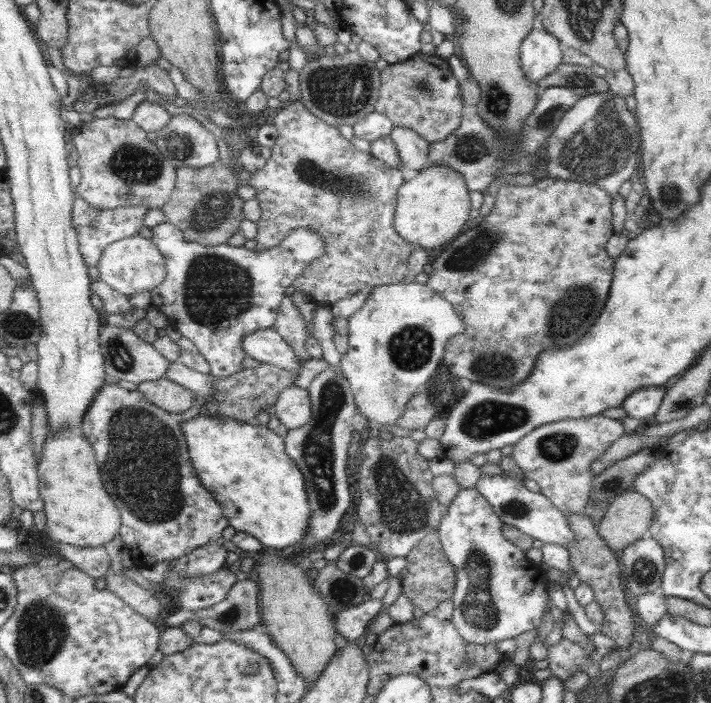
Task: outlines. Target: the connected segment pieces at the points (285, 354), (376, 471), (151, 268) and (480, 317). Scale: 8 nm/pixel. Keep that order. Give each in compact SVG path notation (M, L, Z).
M263 329L244 340L248 356L259 362L274 364L288 371L301 371L302 362L275 329Z
M376 435L366 436L364 446L360 451L358 489L360 501L358 502L358 518L366 528L366 534L371 542L377 545L377 553L382 560L407 557L417 545L425 539L434 528L440 528L448 507L441 504L437 498L436 490L432 485L434 476L429 471L429 462L419 454L419 441L410 437L394 437L383 440Z
M140 235L124 238L109 245L102 254L98 272L100 279L117 292L132 297L135 294L156 290L167 278L165 255L159 250L152 238Z
M546 177L537 179L528 186L514 186L503 184L494 195L493 208L484 216L479 224L473 224L466 231L453 239L449 246L445 246L434 256L432 263L433 272L428 275L426 284L438 294L444 296L448 304L455 310L457 316L463 322L463 336L455 334L445 343L445 356L443 363L447 370L458 378L467 378L473 382L487 383L496 389L505 389L513 386L530 375L534 365L535 356L541 350L561 348L573 344L577 338L581 338L589 326L593 326L597 314L605 306L609 294L609 286L612 284L613 262L605 252L604 246L607 239L614 233L611 224L611 197L600 187L588 182L575 182L569 179Z

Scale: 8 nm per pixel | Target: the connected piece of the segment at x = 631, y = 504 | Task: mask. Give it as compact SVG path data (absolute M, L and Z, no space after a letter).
M627 490L617 494L595 526L600 538L614 552L641 539L652 521L651 503L638 492Z

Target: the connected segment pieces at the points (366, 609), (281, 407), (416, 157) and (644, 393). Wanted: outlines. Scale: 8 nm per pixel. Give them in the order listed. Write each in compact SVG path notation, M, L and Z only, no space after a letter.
M370 599L349 610L335 612L335 627L346 640L362 641L369 632L370 623L385 608L382 599Z
M292 386L280 394L274 406L276 417L287 428L305 426L312 416L312 401L308 389Z
M396 126L390 134L400 154L400 166L417 170L425 170L432 165L429 156L431 143L416 130L406 126Z
M642 387L634 390L623 400L621 407L625 414L644 423L657 412L664 396L664 387Z

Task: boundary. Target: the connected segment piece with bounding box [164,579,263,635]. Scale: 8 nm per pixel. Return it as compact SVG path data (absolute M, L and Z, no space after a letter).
M253 580L237 581L228 597L219 604L195 612L176 609L164 619L164 624L168 628L179 627L188 620L199 619L224 635L233 630L256 628L263 625L259 606L260 592L260 585Z

